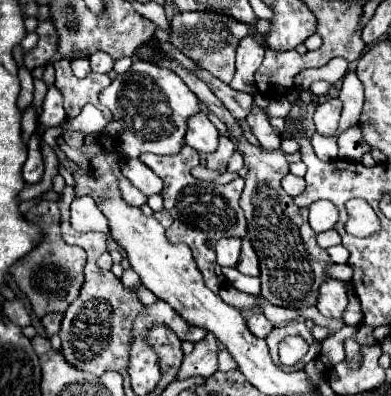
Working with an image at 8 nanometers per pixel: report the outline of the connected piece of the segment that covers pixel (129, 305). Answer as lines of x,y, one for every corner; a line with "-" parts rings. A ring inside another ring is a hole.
67,186
61,194
61,234
65,242
85,248
87,266
85,266
85,282
79,298
67,308
61,322
61,340
65,358
79,370
87,370
95,376
101,376
107,370
117,370
125,378
127,376
127,352
131,352
131,330
133,322
139,316
143,304
139,298
127,290
121,280
97,266
97,258
107,251
107,234
103,232
76,232
69,224
69,204
75,198
75,190

